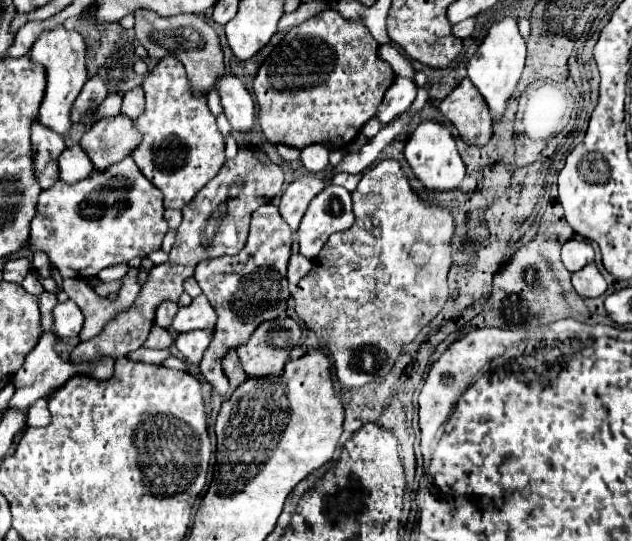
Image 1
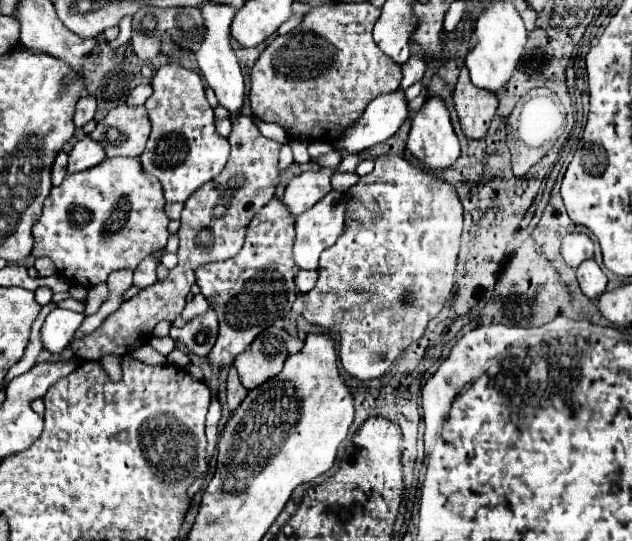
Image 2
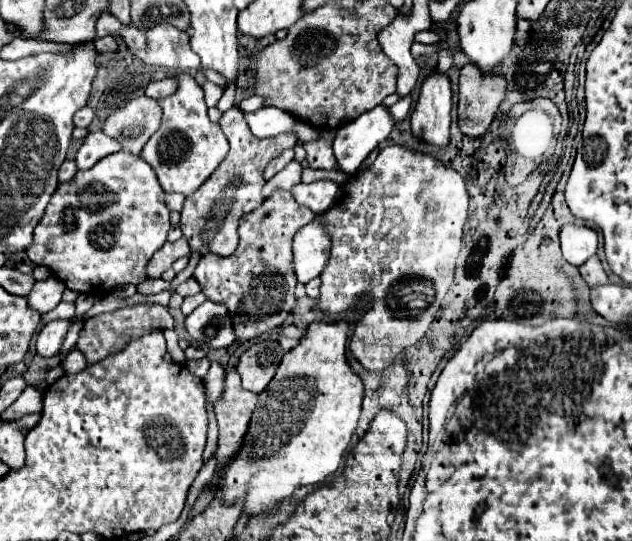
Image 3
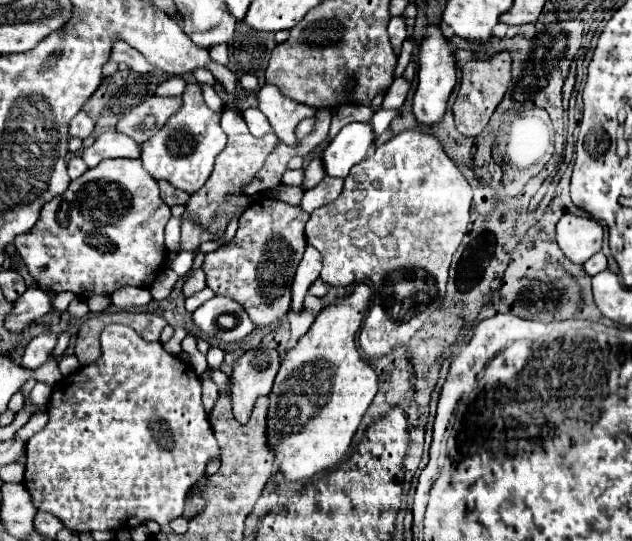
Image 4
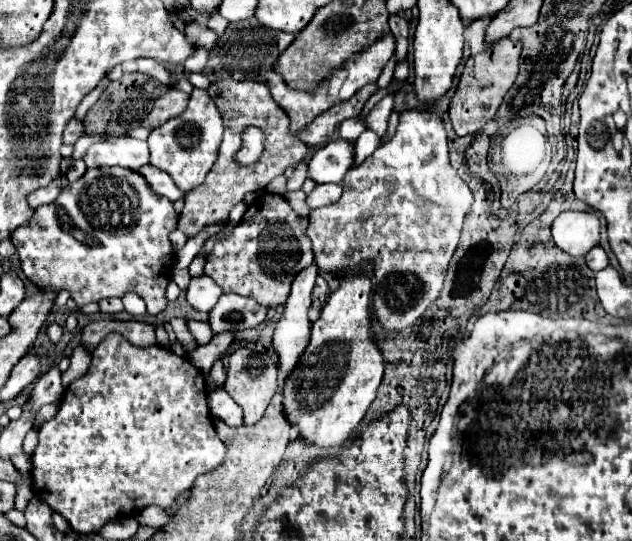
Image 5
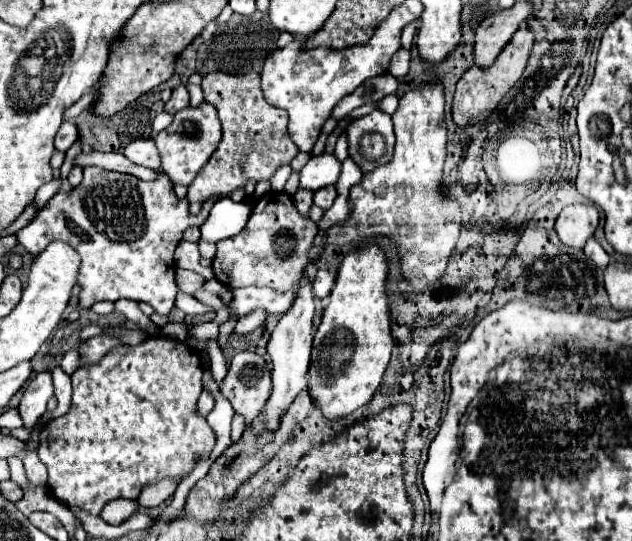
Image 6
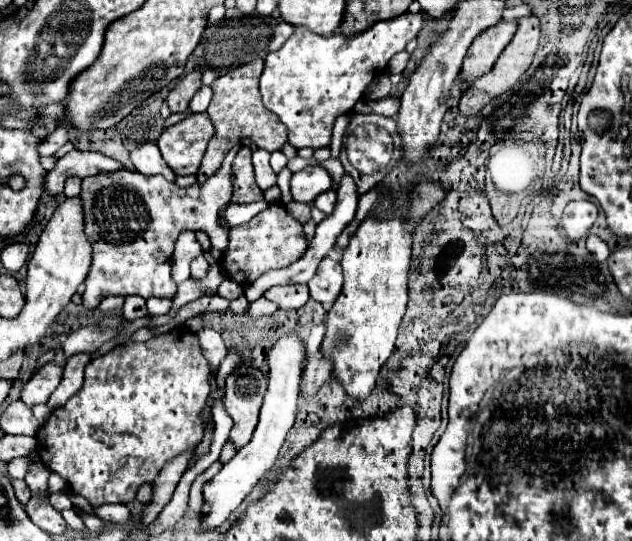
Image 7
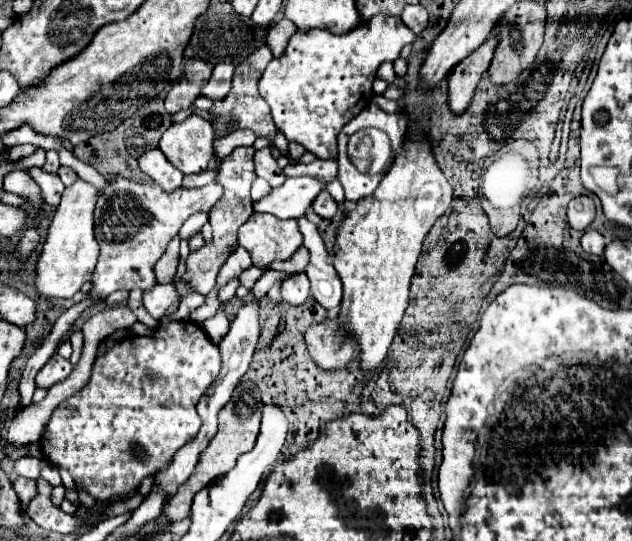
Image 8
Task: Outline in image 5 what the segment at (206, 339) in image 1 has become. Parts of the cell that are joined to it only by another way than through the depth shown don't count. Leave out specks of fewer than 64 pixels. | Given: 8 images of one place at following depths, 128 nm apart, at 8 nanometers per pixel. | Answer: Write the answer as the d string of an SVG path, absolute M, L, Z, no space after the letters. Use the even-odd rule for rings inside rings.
M224 294L208 314L208 322L214 334L252 330L268 316L268 308L262 308L252 298L240 294Z

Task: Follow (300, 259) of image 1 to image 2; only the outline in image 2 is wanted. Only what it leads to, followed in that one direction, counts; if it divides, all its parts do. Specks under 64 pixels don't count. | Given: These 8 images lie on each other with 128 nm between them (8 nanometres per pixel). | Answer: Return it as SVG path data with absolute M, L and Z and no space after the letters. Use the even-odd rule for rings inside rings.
M298 268L296 276L294 276L296 288L298 288L300 292L308 292L308 290L314 288L316 278L318 278L318 272L316 272L316 270L302 270L302 268Z

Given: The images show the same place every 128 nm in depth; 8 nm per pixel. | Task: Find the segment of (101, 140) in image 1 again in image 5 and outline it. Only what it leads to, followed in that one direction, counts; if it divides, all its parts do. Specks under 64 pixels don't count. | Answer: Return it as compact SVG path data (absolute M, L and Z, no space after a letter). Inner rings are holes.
M168 90L166 94L162 94L162 96L154 102L150 114L140 120L140 126L150 128L150 130L162 126L162 124L168 122L170 118L178 116L180 112L184 112L184 108L188 106L188 98L190 98L190 96L184 94L184 92Z

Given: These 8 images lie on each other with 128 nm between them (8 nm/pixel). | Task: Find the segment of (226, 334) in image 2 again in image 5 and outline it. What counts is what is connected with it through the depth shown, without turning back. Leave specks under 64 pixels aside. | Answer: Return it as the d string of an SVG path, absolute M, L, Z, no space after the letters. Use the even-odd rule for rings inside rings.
M260 194L248 206L240 224L228 238L220 240L206 258L204 272L224 290L240 296L252 296L266 308L280 308L290 296L294 276L314 262L312 244L306 236L308 218L298 216L280 194Z

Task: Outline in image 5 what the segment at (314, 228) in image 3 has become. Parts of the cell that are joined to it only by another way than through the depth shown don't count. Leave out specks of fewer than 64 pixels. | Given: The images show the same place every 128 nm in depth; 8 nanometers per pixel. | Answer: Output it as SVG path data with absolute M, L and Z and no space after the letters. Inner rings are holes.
M310 264L308 268L296 274L292 282L292 292L284 306L284 316L276 324L274 348L278 352L278 358L280 358L278 362L284 374L288 374L296 366L300 354L304 352L308 344L308 336L310 336L308 308L312 302L310 294L312 294L316 276L318 276L316 264Z

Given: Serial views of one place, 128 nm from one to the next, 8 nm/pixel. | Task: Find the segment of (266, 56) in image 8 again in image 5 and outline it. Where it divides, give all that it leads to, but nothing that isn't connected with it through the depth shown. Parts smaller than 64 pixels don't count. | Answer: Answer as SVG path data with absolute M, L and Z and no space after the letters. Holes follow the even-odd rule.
M220 78L212 82L212 98L224 118L224 140L220 144L218 160L212 172L206 176L204 184L188 192L184 198L184 210L180 212L178 230L184 232L186 238L196 236L196 232L208 228L208 224L216 224L216 220L224 220L224 216L228 216L230 210L238 202L242 202L248 192L264 190L276 176L282 176L288 166L296 166L310 152L310 148L290 132L288 114L272 100L268 86L264 82ZM246 126L264 128L264 134L266 134L264 152L258 158L258 162L252 166L234 166L232 156L240 148L240 142L242 142L240 132Z

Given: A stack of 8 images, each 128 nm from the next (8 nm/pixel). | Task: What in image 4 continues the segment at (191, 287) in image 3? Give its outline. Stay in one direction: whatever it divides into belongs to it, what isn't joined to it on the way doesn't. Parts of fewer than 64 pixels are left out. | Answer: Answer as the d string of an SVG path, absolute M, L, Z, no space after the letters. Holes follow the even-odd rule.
M200 268L200 270L196 270L196 272L186 280L186 284L184 284L184 288L182 288L182 294L184 294L184 298L188 298L188 296L200 292L202 288L206 288L206 278L204 278L204 272L202 272L202 268Z

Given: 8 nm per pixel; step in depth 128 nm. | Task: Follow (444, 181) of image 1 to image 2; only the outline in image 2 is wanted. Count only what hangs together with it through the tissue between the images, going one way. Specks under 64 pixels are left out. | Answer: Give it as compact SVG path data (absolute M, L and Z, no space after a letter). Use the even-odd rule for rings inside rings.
M428 98L422 104L420 112L412 120L412 128L410 128L410 136L408 136L408 150L416 156L416 160L426 170L444 170L444 168L450 168L452 164L456 164L456 160L460 158L460 144L458 144L458 138L450 124L448 110L442 100Z

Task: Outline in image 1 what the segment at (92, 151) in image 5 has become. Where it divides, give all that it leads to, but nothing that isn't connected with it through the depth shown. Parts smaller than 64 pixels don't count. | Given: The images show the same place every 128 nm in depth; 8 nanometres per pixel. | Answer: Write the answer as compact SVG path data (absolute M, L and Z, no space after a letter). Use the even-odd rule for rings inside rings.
M74 144L58 156L58 170L60 170L60 174L58 174L60 182L76 184L76 182L88 178L88 174L94 168L92 168L92 162L86 156L86 152L80 148L80 144Z

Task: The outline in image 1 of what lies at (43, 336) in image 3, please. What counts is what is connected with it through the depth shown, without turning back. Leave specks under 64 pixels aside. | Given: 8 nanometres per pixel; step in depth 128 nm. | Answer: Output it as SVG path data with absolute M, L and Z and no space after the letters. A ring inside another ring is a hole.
M66 300L62 304L56 304L54 308L54 334L58 338L74 338L82 330L84 316L76 302Z

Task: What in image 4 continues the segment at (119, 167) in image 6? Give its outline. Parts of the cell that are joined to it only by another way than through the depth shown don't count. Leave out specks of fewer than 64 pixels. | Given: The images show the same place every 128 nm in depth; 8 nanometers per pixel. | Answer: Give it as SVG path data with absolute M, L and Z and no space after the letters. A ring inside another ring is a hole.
M160 180L160 194L162 194L162 200L168 204L168 206L178 206L178 204L186 204L188 202L188 194L182 192L182 190L176 190L174 186L170 186L168 182Z

